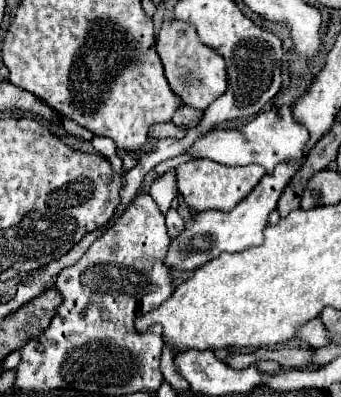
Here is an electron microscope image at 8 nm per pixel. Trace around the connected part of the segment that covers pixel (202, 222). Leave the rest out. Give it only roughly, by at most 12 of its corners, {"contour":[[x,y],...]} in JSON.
{"contour":[[298,166],[266,174],[232,212],[198,212],[164,264],[196,270],[262,242]]}

